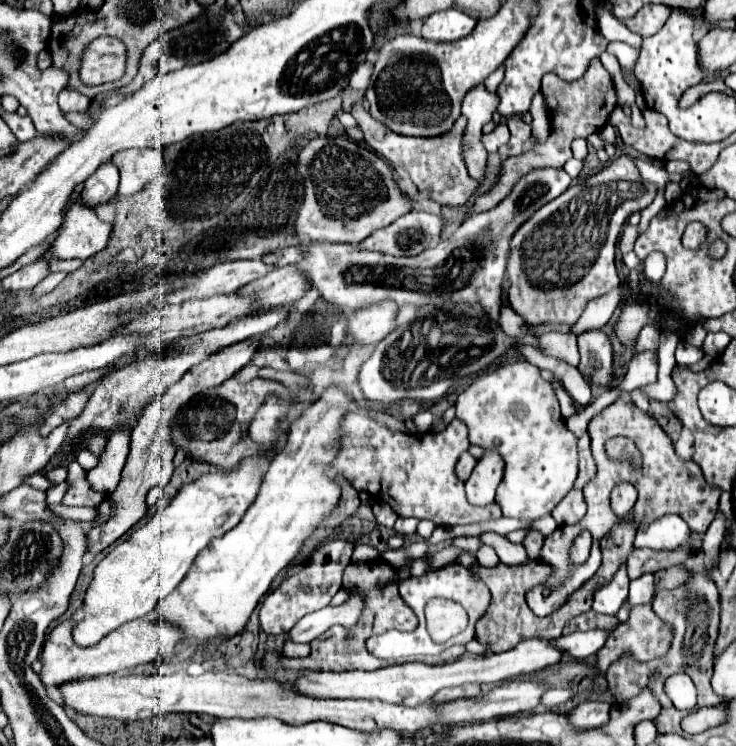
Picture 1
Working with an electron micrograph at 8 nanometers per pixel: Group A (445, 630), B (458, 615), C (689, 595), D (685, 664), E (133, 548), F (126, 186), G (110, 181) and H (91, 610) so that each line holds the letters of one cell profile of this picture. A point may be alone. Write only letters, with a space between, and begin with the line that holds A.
A B
C D
E H
F
G

